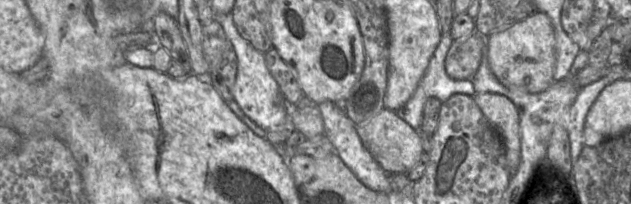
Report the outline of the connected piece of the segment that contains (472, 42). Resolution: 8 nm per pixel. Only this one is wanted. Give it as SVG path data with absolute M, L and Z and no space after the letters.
M474 32L468 38L454 40L445 58L447 75L454 80L471 80L481 63L486 38Z

